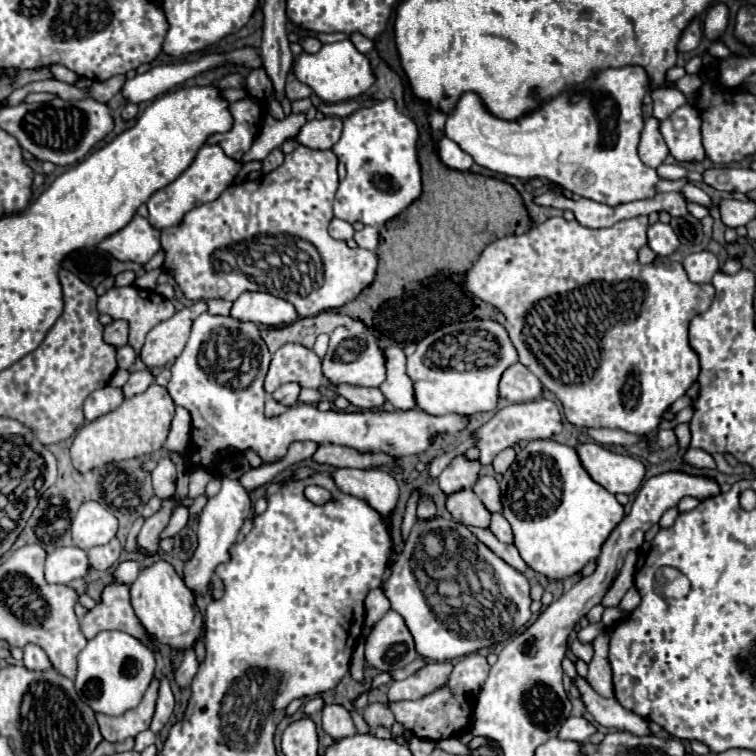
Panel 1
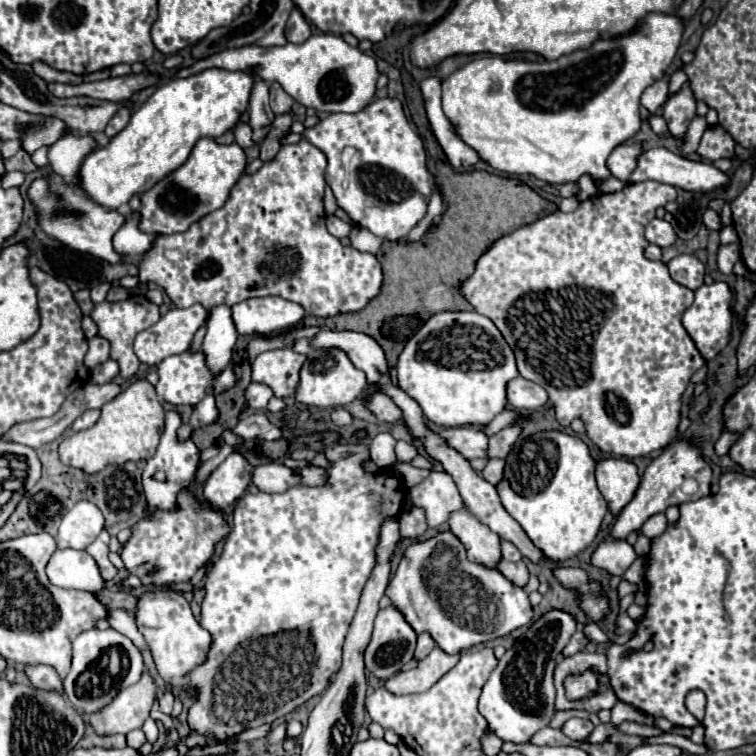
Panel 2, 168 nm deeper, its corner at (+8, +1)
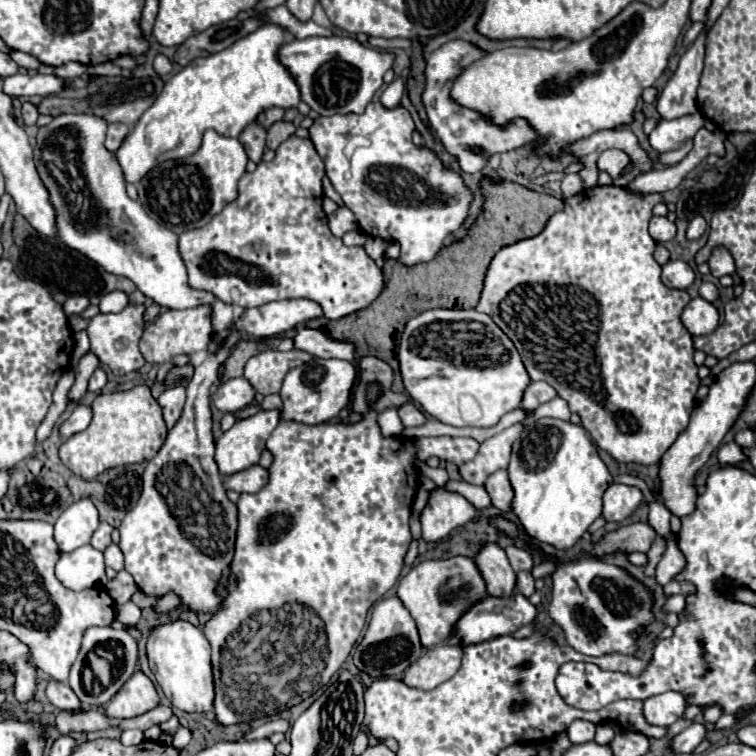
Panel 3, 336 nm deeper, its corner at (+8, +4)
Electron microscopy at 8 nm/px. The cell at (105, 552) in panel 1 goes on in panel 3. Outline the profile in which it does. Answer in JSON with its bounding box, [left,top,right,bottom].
[92,522,112,550]

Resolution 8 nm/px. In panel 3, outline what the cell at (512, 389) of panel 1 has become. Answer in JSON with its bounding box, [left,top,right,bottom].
[522,382,558,410]

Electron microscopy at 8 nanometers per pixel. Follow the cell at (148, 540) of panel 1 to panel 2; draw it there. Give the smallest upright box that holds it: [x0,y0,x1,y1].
[142,411,200,511]

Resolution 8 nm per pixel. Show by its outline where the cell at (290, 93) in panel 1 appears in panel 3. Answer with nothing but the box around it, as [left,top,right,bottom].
[260,108,284,130]

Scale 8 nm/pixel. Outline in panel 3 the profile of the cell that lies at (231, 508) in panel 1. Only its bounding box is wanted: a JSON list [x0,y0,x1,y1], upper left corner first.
[216,410,278,476]

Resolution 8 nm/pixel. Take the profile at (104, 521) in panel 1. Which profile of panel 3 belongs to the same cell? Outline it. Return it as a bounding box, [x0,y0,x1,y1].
[54,498,98,552]

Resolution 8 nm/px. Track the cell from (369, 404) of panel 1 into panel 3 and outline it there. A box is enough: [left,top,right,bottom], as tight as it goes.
[398,404,428,426]

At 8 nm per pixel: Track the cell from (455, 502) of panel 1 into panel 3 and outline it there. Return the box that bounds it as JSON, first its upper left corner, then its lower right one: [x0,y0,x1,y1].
[476,544,516,598]

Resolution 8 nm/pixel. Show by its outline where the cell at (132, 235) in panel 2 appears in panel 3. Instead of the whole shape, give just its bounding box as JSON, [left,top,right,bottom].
[34,114,234,340]

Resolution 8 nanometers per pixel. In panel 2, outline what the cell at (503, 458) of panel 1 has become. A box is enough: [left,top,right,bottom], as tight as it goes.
[482,457,504,485]

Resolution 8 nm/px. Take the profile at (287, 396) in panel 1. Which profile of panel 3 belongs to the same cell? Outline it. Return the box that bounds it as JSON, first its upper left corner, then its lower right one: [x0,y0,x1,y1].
[210,378,254,412]

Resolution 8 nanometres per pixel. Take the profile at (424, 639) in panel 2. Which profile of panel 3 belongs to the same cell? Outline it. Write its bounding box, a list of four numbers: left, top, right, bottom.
[396,556,488,648]

